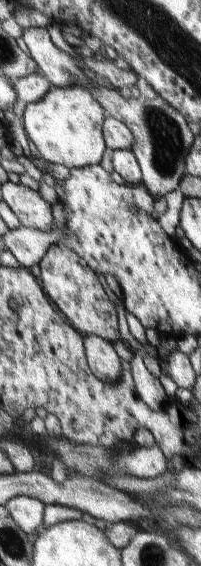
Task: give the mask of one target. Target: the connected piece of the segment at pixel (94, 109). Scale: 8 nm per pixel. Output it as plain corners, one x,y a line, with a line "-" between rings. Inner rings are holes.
53,88
37,102
25,104
21,114
23,130
29,142
37,148
45,162
61,164
69,170
97,166
105,146
103,146
103,120
105,112
97,100
83,88

